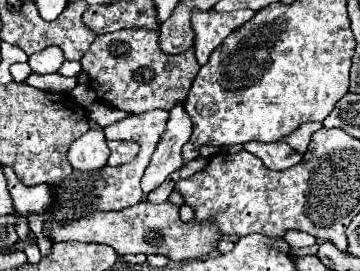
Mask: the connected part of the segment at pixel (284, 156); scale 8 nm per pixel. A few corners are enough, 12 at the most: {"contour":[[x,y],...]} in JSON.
{"contour":[[251,141],[243,147],[273,171],[303,159],[285,141]]}

